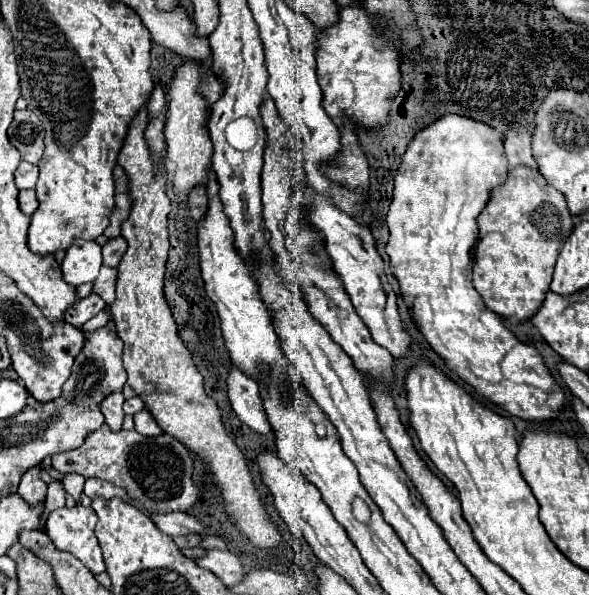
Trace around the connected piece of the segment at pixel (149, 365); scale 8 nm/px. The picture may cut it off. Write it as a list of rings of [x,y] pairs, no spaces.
[[[143,106],[139,116],[131,124],[131,130],[117,160],[131,180],[129,192],[135,198],[131,214],[123,222],[121,230],[121,236],[127,240],[129,248],[119,264],[117,298],[109,306],[117,324],[117,334],[125,344],[123,364],[129,376],[127,384],[143,400],[145,408],[153,414],[155,422],[163,428],[163,432],[181,440],[209,468],[215,484],[221,490],[223,508],[229,520],[249,540],[249,544],[257,550],[277,552],[283,548],[285,538],[265,510],[261,494],[255,488],[249,464],[239,446],[229,438],[221,422],[217,402],[205,394],[203,376],[197,370],[191,352],[177,336],[177,324],[163,294],[165,262],[169,252],[167,214],[171,212],[171,204],[165,194],[167,176],[155,170],[149,148],[145,146],[143,130],[147,118],[149,116]]]

